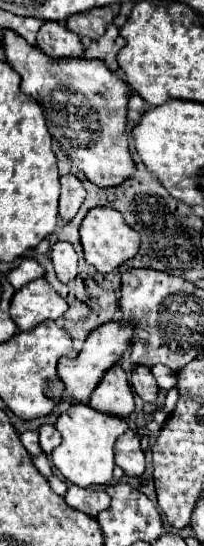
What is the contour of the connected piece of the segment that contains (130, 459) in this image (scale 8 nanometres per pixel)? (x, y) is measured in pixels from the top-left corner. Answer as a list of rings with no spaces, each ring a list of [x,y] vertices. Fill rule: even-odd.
[[[127,431],[115,443],[115,463],[123,469],[127,477],[139,477],[145,471],[145,453],[141,451],[141,443],[137,433]]]

